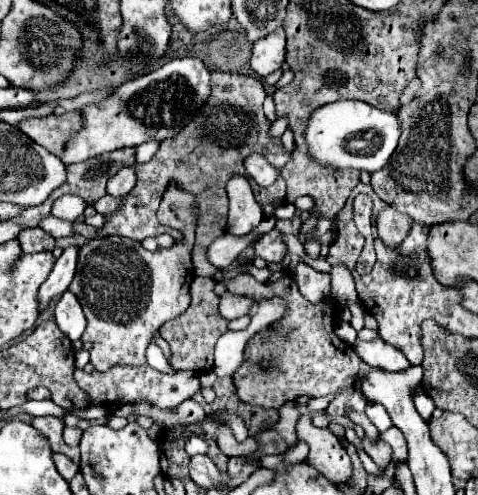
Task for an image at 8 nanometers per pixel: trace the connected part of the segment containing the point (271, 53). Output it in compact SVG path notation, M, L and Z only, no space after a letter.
M280 29L278 33L270 33L270 37L256 41L250 57L250 67L264 79L270 73L278 71L286 61L286 35Z

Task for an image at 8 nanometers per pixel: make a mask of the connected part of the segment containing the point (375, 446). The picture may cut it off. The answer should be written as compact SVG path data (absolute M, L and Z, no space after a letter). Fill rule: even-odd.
M364 437L362 443L364 443L364 451L372 457L372 461L374 461L378 467L386 469L388 463L392 461L392 451L390 451L390 447L388 447L382 439L380 439L378 443L372 443L368 437Z

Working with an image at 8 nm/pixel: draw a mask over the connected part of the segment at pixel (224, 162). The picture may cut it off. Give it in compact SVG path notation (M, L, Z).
M214 71L212 81L214 81L214 97L210 97L210 105L206 105L206 109L202 109L202 113L198 113L198 117L194 117L194 121L186 129L182 129L182 133L178 133L170 141L162 141L150 163L134 167L138 177L136 187L124 199L124 207L118 213L106 217L106 225L102 229L104 235L122 235L134 241L142 241L144 237L156 237L166 233L166 227L152 219L156 217L166 185L174 181L178 187L184 187L198 197L200 219L196 229L196 243L192 249L192 263L194 263L194 273L202 277L214 277L214 273L218 271L208 261L208 247L216 237L220 237L226 231L226 221L228 221L226 183L234 175L244 175L250 181L254 197L260 203L264 215L270 217L278 205L286 203L286 183L278 175L278 179L270 187L258 187L258 183L254 183L254 179L246 173L244 159L252 153L260 153L268 159L272 167L284 167L290 159L290 153L284 151L280 139L272 139L268 135L270 121L262 111L262 101L266 97L264 83L250 75L222 73L222 71Z

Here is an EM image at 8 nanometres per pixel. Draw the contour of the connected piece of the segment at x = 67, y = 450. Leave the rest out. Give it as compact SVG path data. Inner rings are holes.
M38 416L32 418L32 425L36 427L48 441L52 451L64 453L68 455L76 465L80 465L80 449L78 447L68 447L62 441L62 429L64 429L64 421L60 417L55 416Z

